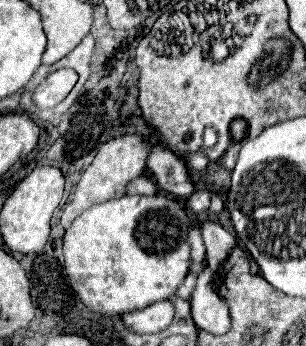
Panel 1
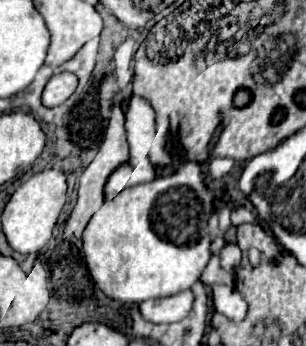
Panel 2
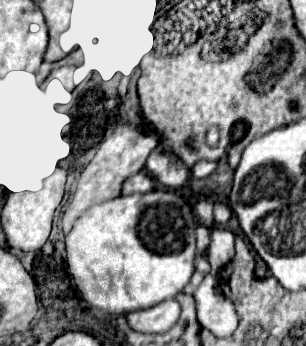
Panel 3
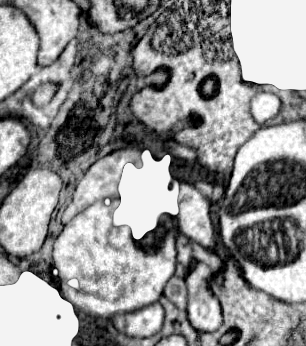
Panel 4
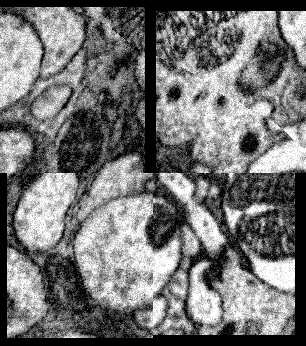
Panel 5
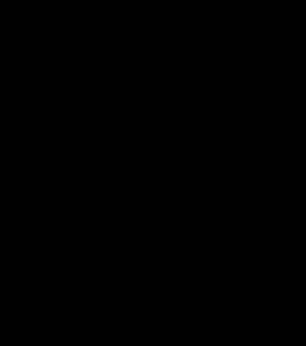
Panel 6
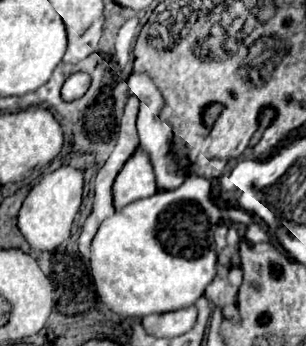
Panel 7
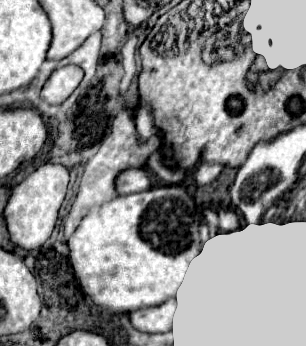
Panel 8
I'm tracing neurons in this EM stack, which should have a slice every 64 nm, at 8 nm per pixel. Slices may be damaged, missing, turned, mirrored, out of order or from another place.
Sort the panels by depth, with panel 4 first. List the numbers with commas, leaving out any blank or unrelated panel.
4, 5, 1, 3, 8, 2, 7

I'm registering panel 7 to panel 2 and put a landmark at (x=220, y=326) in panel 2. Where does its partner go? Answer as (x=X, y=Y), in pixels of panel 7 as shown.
(x=221, y=341)

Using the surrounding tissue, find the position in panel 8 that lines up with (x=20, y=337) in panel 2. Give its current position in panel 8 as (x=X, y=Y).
(x=14, y=345)

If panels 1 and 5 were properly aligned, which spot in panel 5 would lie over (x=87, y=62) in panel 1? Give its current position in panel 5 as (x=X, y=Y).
(x=87, y=74)

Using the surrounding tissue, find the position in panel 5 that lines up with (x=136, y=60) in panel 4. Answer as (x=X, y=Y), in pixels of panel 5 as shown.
(x=136, y=72)

